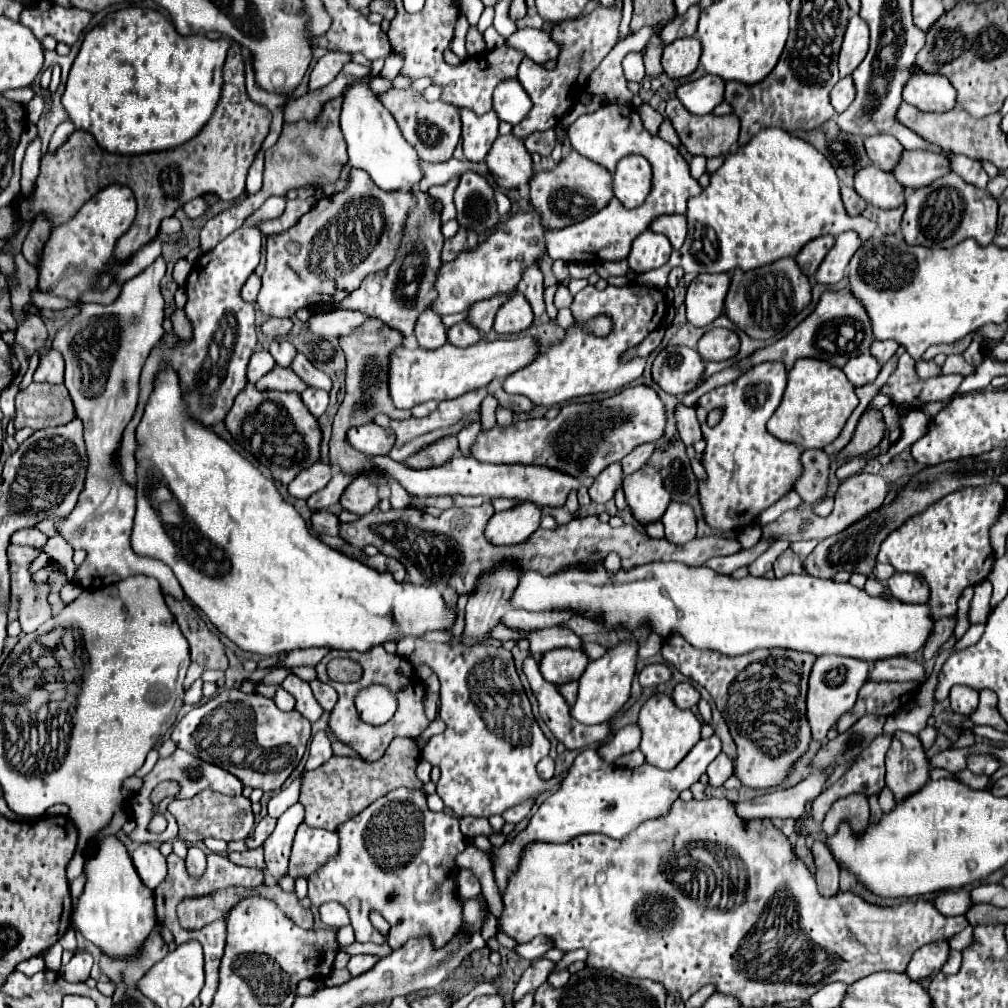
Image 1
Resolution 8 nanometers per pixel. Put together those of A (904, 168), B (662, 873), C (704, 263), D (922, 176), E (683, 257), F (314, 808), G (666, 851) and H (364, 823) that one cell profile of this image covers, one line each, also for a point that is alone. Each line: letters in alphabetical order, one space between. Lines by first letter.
A D
B G
C E
F
H

